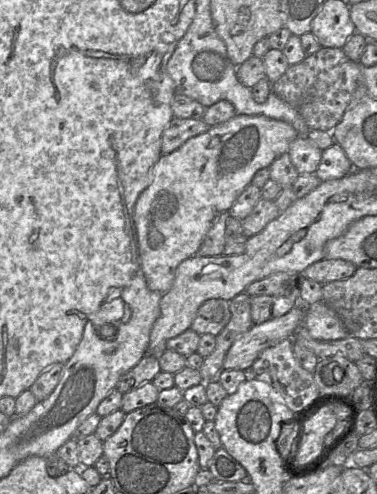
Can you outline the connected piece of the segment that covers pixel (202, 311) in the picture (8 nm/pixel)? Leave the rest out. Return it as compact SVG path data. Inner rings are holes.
M210 299L200 306L190 328L199 335L217 336L228 324L230 318L229 300Z

